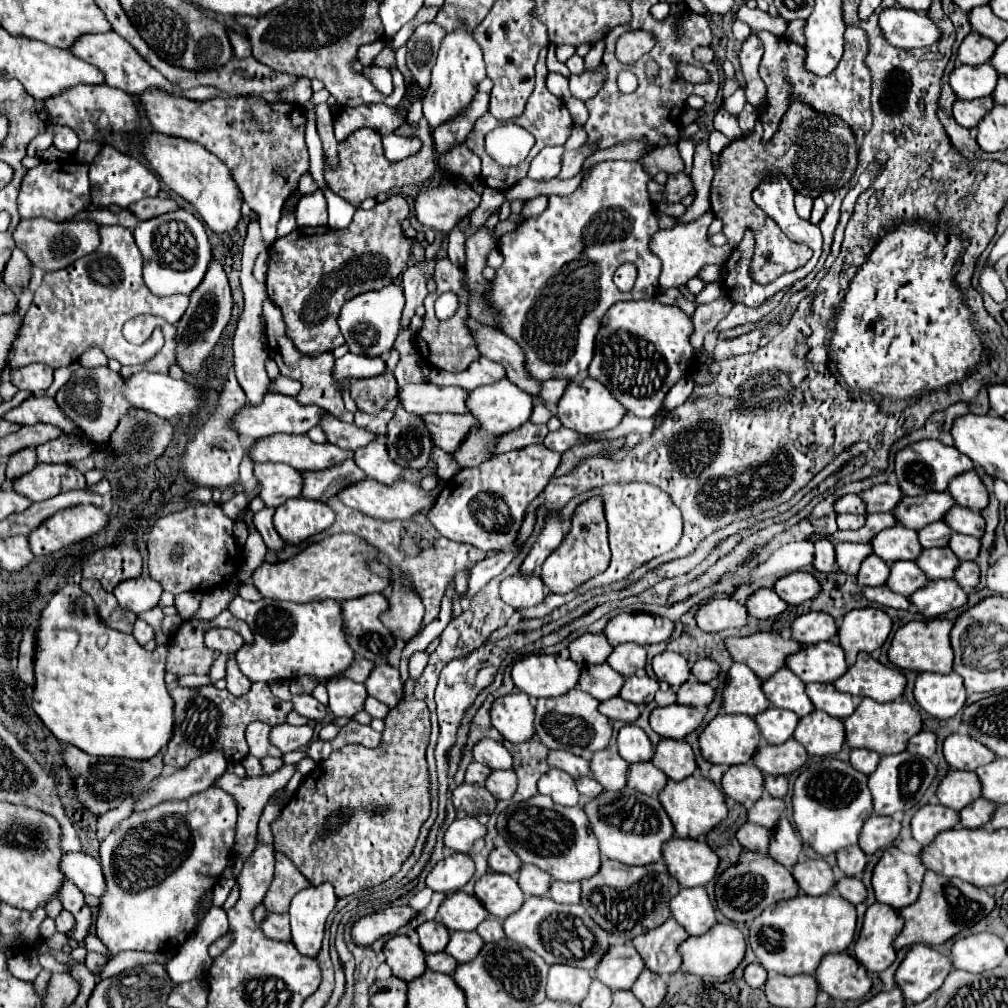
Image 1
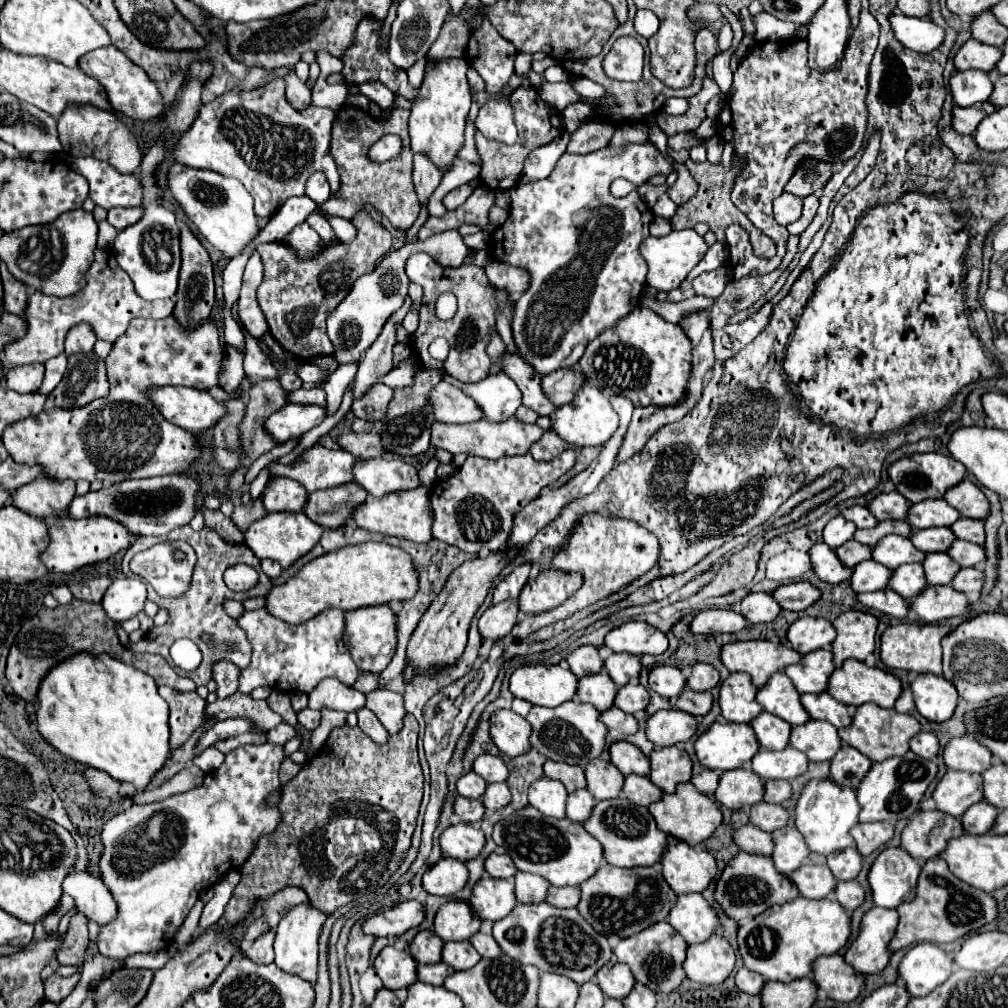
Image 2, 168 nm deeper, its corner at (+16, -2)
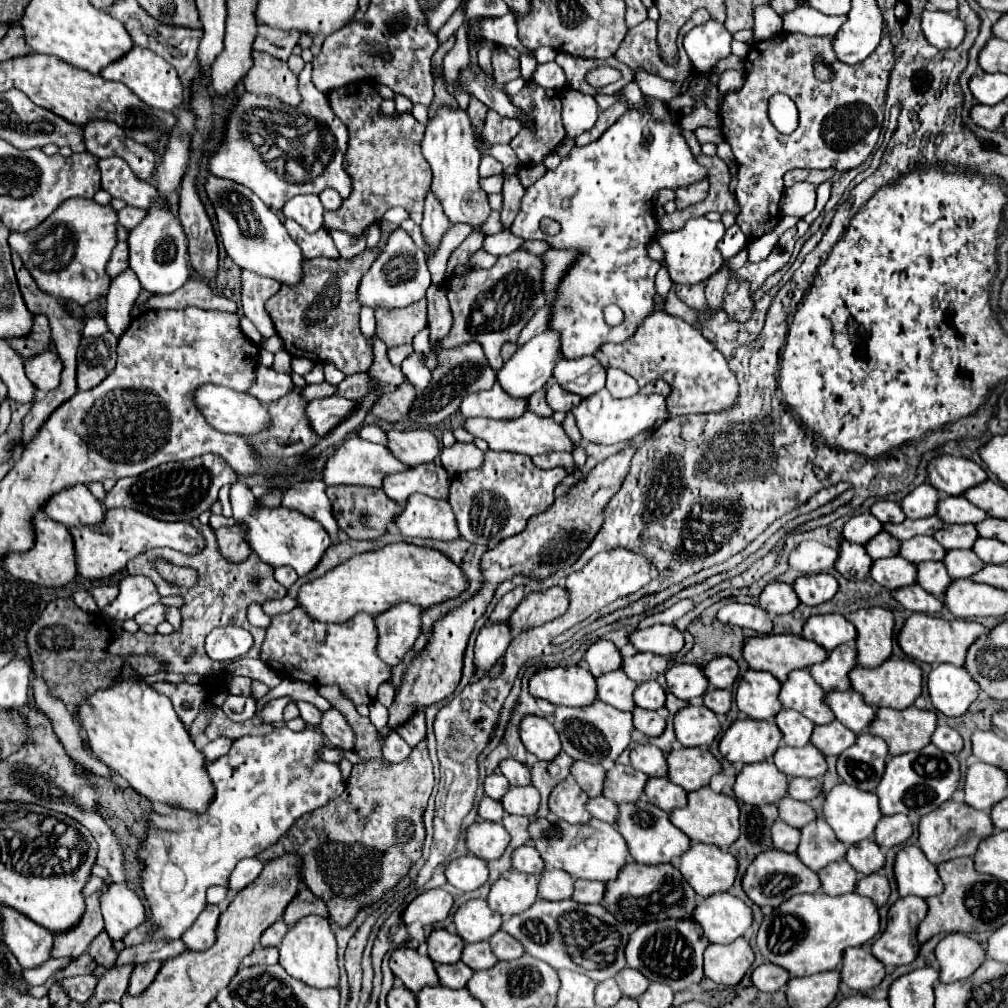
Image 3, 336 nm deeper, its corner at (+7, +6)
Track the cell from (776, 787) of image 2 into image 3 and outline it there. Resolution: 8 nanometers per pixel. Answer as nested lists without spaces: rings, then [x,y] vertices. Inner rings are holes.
[[[791,778],[787,786],[787,794],[795,800],[809,802],[815,798],[821,790],[821,780],[819,778]]]

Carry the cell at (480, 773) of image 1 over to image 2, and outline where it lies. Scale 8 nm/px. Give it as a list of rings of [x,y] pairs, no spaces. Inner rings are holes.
[[[468,772],[458,780],[458,794],[464,798],[472,798],[478,800],[484,796],[486,792],[486,782],[476,774],[476,772]]]

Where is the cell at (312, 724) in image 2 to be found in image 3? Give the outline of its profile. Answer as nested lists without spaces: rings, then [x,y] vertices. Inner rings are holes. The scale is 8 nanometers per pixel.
[[[329,708],[329,710],[325,710],[321,714],[319,730],[329,740],[331,746],[345,748],[345,750],[353,750],[353,730],[345,722],[343,714],[337,712],[335,708]]]

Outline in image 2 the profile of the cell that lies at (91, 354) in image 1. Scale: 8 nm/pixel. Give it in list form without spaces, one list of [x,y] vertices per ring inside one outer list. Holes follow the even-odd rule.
[[[76,324],[74,328],[70,328],[70,332],[66,336],[66,354],[88,352],[94,348],[94,342],[96,342],[96,334],[94,334],[92,326]]]

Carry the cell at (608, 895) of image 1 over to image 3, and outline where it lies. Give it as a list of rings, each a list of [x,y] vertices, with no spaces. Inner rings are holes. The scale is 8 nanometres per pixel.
[[[627,862],[625,868],[621,868],[617,880],[609,880],[609,884],[605,884],[605,896],[601,904],[605,906],[605,910],[613,912],[617,920],[633,922],[639,926],[667,918],[677,918],[677,920],[691,918],[691,912],[695,908],[695,890],[671,864],[645,866],[637,862]]]

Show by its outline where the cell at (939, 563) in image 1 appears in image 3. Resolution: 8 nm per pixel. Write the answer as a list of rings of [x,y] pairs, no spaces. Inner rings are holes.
[[[949,550],[943,562],[951,578],[969,578],[973,572],[983,568],[983,562],[975,556],[973,550]]]

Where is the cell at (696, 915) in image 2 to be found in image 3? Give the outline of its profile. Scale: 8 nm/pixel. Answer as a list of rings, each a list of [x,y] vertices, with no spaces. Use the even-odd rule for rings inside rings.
[[[719,892],[697,900],[693,920],[701,926],[709,942],[729,944],[751,926],[751,908],[729,892]]]

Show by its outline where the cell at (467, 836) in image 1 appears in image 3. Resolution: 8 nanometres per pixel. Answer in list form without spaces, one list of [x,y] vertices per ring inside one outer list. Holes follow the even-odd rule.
[[[473,822],[465,830],[467,852],[477,858],[499,858],[509,844],[507,830],[497,822]]]

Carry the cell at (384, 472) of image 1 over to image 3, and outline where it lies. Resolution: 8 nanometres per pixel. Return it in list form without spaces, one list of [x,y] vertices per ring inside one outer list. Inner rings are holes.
[[[419,464],[417,468],[411,466],[405,472],[385,476],[383,490],[391,500],[403,506],[415,492],[427,494],[431,498],[447,498],[449,484],[451,478],[443,466],[435,468],[435,464]]]

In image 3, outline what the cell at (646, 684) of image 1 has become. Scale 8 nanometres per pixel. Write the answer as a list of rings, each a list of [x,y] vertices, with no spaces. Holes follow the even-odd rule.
[[[649,680],[635,688],[633,700],[635,706],[641,706],[645,710],[659,710],[665,704],[665,690],[655,680]]]

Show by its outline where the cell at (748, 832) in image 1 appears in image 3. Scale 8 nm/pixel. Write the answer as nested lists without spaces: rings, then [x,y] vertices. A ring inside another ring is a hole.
[[[775,820],[771,828],[771,838],[773,838],[773,848],[783,850],[783,852],[795,852],[799,844],[801,832],[797,828],[789,828],[789,824]]]

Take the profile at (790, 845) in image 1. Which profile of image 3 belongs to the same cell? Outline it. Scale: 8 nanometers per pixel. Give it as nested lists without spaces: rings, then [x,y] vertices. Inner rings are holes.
[[[819,816],[805,828],[801,828],[801,842],[797,848],[799,860],[813,872],[825,868],[829,862],[841,860],[847,852],[847,846],[841,844],[829,824]]]

